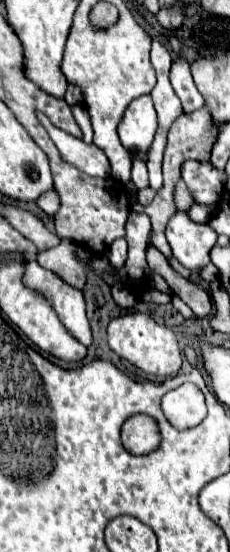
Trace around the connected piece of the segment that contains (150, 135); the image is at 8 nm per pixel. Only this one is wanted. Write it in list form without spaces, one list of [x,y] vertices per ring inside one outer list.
[[[146,94],[132,100],[130,106],[126,108],[126,114],[118,126],[118,136],[126,150],[136,148],[138,150],[136,154],[144,158],[154,140],[156,126],[158,126],[156,110],[150,94]]]

